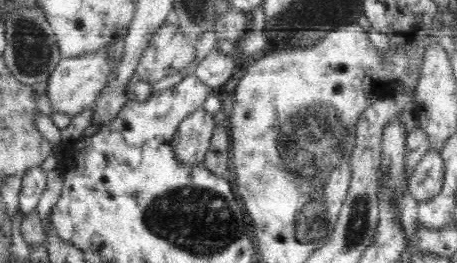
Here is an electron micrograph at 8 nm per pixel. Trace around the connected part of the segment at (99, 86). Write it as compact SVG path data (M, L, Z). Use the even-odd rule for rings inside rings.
M106 46L98 52L94 52L94 54L78 55L76 58L63 57L47 80L46 94L51 100L51 108L53 111L72 115L72 118L80 114L97 100L108 83L110 72L108 48Z

